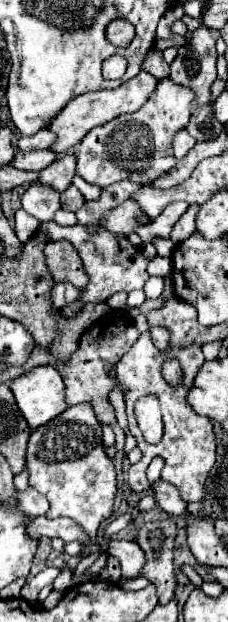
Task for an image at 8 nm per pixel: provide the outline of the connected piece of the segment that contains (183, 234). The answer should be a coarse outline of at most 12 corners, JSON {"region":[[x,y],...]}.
{"region":[[198,205],[188,211],[176,221],[172,229],[174,245],[188,239],[194,231],[194,217]]}

